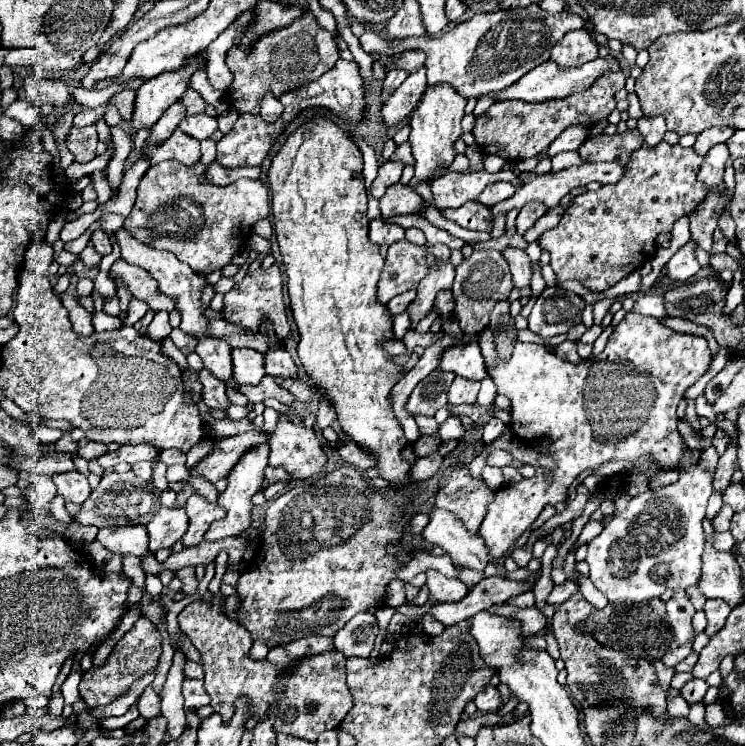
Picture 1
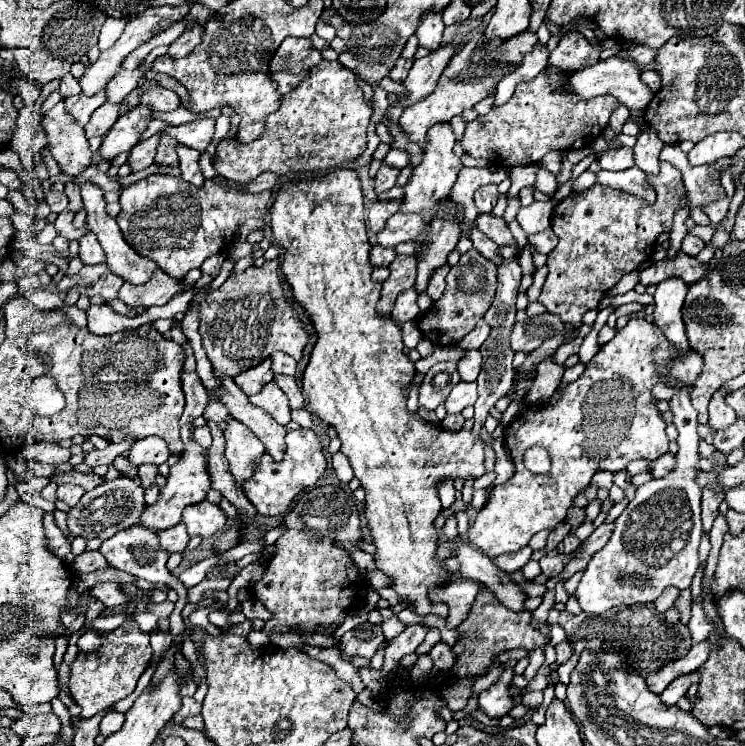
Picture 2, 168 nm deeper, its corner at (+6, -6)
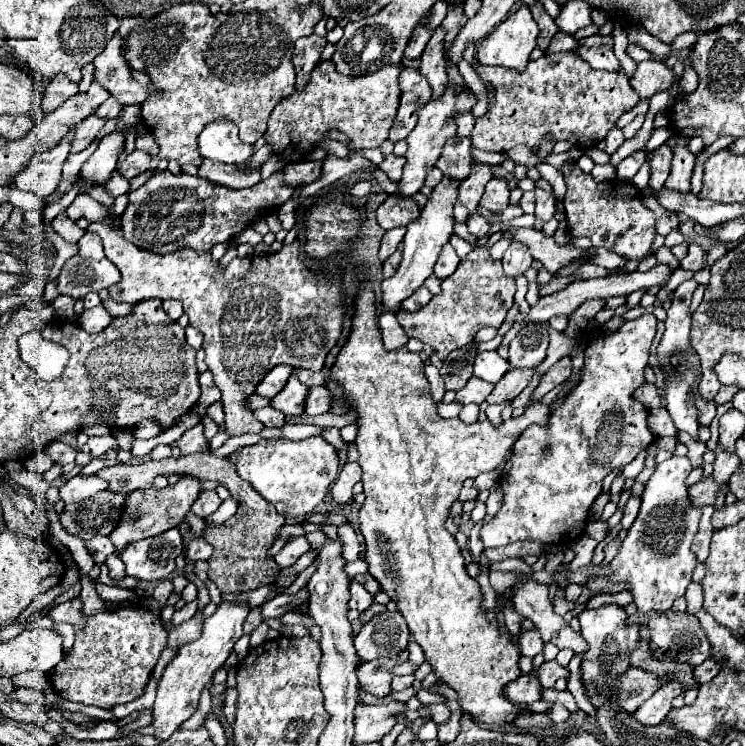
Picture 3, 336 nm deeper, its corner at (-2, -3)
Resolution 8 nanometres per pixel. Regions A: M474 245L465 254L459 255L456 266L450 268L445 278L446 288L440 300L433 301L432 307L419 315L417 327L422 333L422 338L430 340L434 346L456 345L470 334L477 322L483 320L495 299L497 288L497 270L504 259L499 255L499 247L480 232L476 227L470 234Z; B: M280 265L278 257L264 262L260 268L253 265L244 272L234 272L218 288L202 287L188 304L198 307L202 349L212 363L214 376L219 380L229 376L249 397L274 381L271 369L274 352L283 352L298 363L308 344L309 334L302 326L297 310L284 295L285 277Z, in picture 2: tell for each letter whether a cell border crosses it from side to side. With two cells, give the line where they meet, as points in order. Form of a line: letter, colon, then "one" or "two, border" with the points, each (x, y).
A: two, border (473, 248), (486, 258), (497, 267)
B: two, border (270, 359), (264, 359), (253, 367), (241, 371), (233, 379)

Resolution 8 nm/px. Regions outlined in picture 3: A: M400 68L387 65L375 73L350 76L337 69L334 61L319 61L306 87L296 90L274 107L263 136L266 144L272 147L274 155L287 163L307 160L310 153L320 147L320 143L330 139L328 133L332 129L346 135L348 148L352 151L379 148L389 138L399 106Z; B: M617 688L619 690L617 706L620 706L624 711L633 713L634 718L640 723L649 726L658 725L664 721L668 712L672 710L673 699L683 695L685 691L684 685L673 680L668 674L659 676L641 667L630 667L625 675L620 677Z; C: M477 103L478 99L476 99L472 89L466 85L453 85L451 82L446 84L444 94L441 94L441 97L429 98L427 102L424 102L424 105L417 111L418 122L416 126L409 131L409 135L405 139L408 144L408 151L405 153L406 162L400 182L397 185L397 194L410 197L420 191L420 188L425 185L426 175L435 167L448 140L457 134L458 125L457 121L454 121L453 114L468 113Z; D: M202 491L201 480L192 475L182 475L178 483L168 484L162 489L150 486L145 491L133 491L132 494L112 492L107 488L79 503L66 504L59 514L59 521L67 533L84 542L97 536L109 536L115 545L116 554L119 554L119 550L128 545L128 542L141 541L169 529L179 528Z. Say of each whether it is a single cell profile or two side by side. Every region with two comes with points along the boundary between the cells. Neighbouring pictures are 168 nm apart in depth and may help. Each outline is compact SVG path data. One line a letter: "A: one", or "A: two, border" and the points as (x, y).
A: one
B: two, border (671, 679), (662, 684), (632, 712)
C: one
D: two, border (127, 494), (119, 523), (109, 536)

